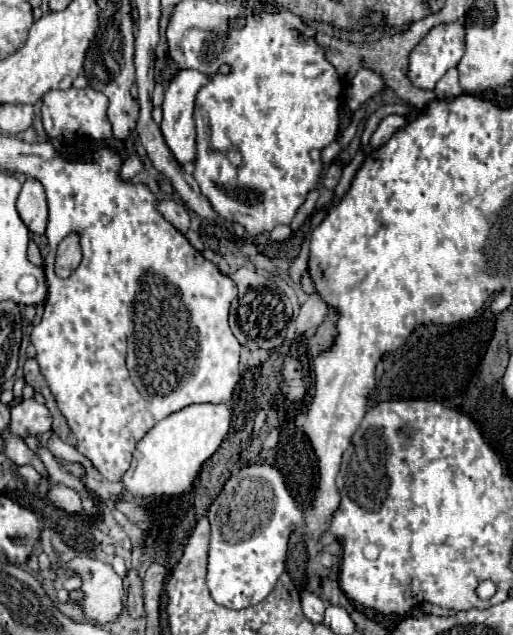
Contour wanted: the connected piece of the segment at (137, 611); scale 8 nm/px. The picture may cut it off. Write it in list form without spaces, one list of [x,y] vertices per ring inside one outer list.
[[[136,569],[128,571],[128,579],[130,579],[130,589],[128,589],[128,601],[126,601],[126,609],[130,613],[130,617],[144,617],[144,599],[142,599],[142,579],[138,575]]]

